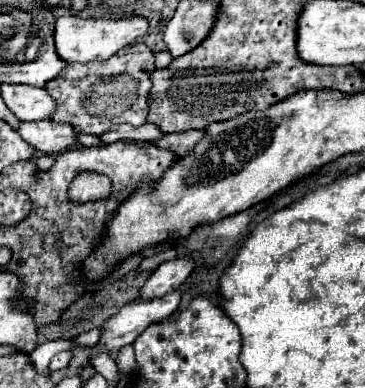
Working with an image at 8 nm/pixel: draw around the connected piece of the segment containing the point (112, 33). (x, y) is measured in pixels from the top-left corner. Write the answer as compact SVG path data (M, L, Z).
M61 16L55 24L55 48L57 54L65 62L91 62L91 60L105 60L119 52L123 46L137 42L149 32L149 20L143 16L133 18L77 18L77 16Z

